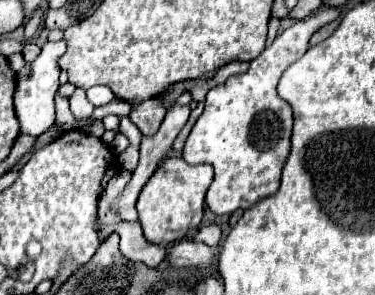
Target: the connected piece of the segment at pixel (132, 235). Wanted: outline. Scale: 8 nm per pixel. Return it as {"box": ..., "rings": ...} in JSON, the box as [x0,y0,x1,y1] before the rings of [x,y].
{"box":[95,218,167,268],"rings":[[[96,218],[95,227],[98,232],[117,232],[121,236],[121,252],[129,260],[143,262],[149,268],[159,268],[159,264],[167,258],[167,248],[159,244],[151,244],[143,238],[139,222],[121,222],[113,226],[105,226]]]}

